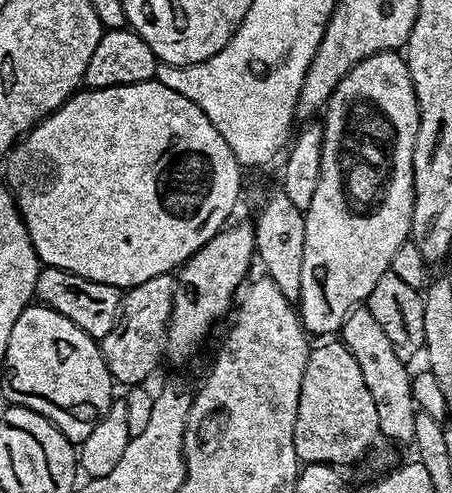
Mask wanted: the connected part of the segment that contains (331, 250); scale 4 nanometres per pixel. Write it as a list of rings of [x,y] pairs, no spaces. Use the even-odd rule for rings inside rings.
[[[399,51],[379,52],[354,66],[338,82],[338,86],[330,94],[328,105],[322,113],[322,127],[324,141],[322,142],[322,158],[318,186],[314,190],[314,198],[310,198],[310,206],[304,212],[304,225],[306,226],[306,246],[302,258],[302,290],[298,301],[298,315],[305,332],[316,338],[328,338],[339,333],[344,320],[351,314],[352,309],[361,307],[367,301],[370,290],[389,272],[395,252],[409,239],[412,231],[412,207],[414,206],[414,138],[418,134],[418,102],[414,94],[414,82],[410,82],[408,61]]]

